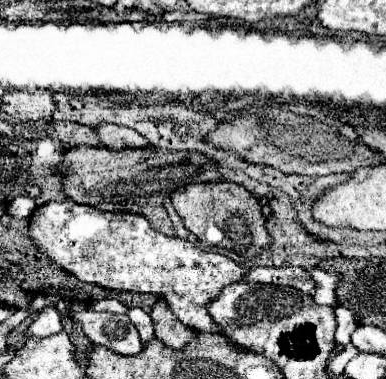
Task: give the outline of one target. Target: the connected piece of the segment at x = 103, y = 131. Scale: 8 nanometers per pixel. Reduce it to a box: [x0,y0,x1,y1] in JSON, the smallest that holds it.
[95,122,149,150]

